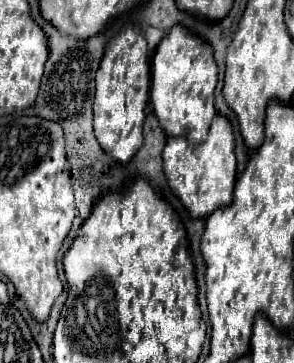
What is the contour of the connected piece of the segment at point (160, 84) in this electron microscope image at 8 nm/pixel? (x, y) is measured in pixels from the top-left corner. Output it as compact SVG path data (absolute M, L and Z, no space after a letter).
M174 26L158 44L152 58L152 90L150 100L154 114L166 136L186 138L188 142L206 140L214 108L214 88L218 82L218 68L210 44L192 36L182 26Z

